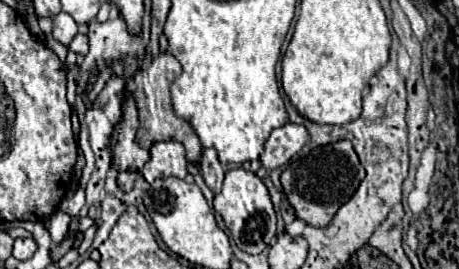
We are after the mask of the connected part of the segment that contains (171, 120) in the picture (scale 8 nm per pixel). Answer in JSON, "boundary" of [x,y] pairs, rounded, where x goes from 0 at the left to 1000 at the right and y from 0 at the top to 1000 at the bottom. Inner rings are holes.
{"boundary":[[[351,193],[320,253],[307,260],[307,283],[312,283],[312,342],[316,342],[316,379],[320,379],[320,416],[303,416],[303,446],[307,446],[307,468],[298,483],[298,528],[312,543],[312,550],[325,550],[329,535],[338,528],[351,528],[351,520],[381,520],[381,528],[394,528],[403,543],[403,565],[407,565],[407,595],[412,602],[429,602],[434,580],[438,580],[438,520],[434,506],[425,498],[420,468],[390,439],[381,416],[377,416],[377,394],[373,394],[373,357],[368,357],[368,320],[373,305],[381,297],[386,268],[381,253],[394,253],[394,238],[368,201],[368,193]]]}

